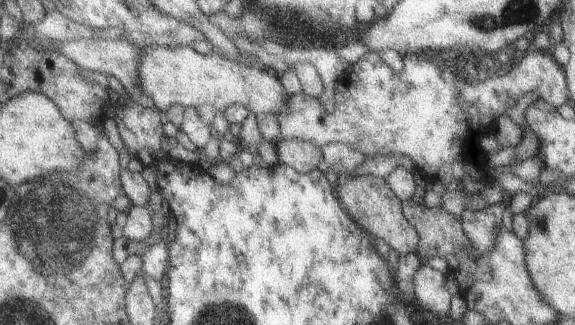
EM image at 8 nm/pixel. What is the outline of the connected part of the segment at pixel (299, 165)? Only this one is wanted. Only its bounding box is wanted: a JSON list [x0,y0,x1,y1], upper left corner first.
[276,139,324,173]

